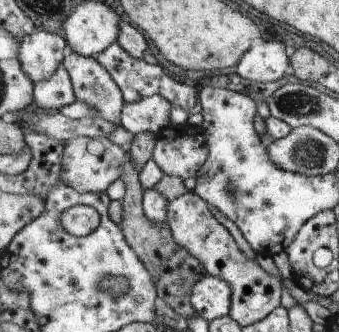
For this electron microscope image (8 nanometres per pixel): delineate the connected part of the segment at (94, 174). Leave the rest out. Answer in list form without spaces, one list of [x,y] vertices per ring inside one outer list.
[[[79,137],[65,142],[59,178],[78,191],[105,192],[117,179],[121,179],[127,149],[111,142],[108,137]]]

